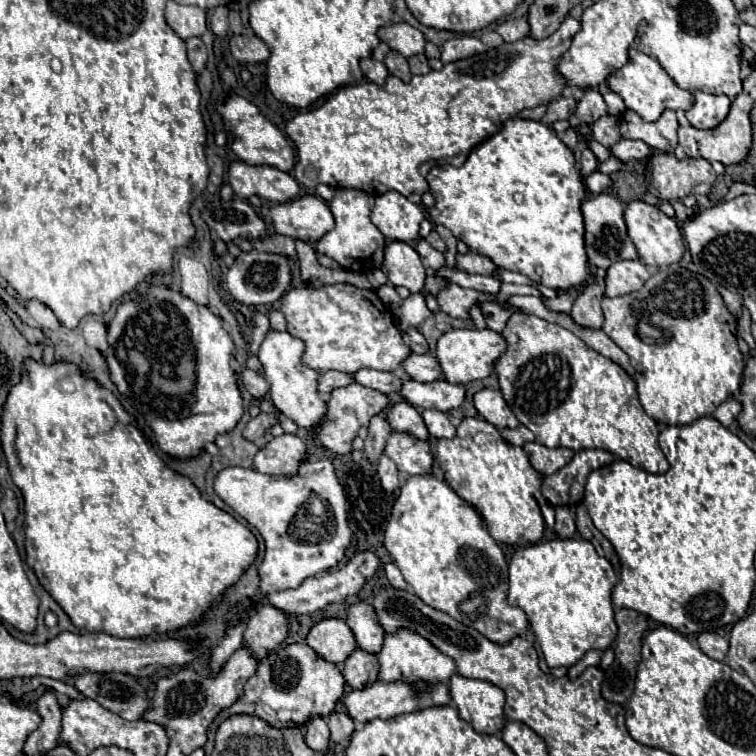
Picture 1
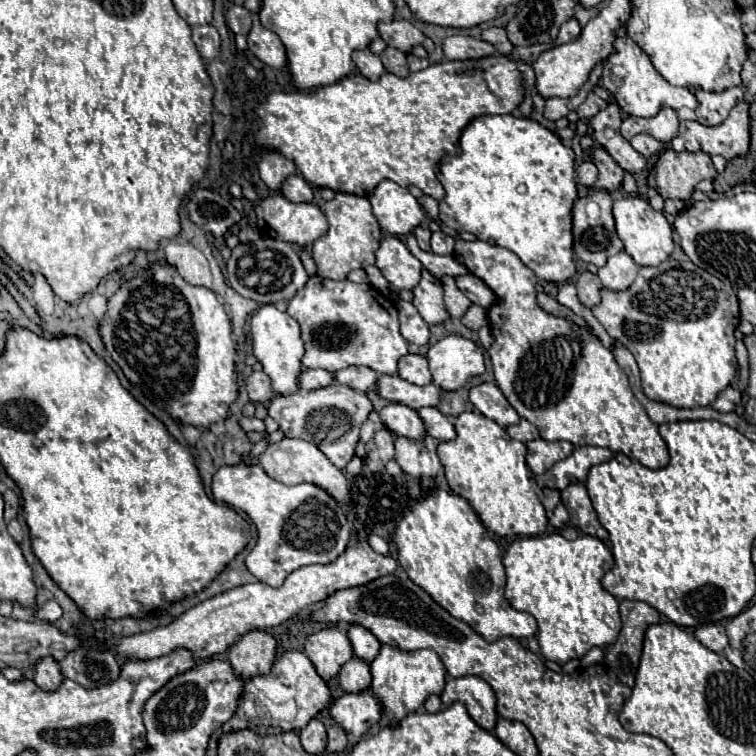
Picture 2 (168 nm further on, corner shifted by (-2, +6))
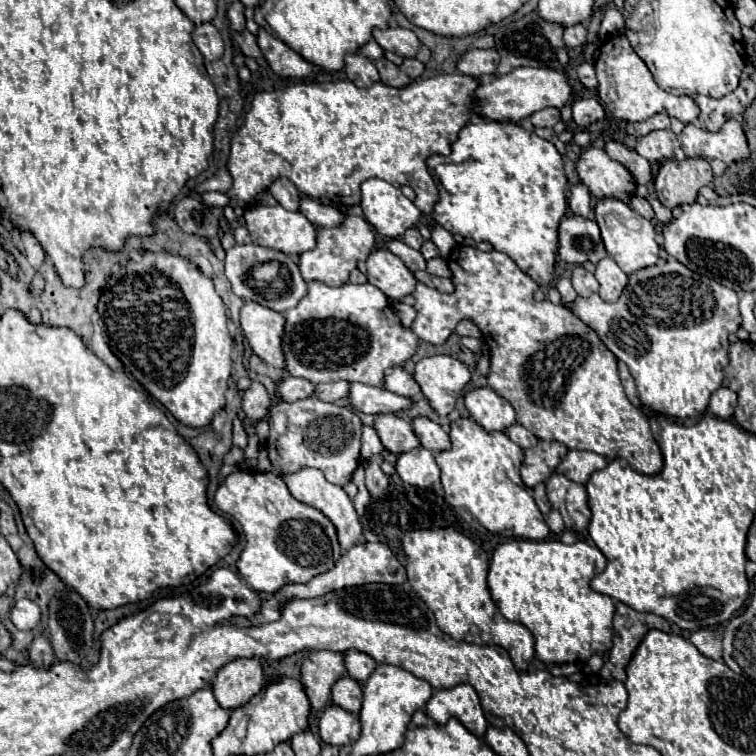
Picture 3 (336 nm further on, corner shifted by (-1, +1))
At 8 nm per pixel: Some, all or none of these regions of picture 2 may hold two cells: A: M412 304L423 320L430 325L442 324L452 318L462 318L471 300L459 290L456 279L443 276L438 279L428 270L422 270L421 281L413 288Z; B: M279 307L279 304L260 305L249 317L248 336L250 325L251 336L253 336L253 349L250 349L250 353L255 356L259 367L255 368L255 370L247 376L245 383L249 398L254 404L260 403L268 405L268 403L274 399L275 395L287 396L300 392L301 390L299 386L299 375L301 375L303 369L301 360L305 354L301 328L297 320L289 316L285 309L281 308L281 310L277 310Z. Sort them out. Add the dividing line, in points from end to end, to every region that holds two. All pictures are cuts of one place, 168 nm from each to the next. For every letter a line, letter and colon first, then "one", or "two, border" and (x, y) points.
A: two, border (440, 279), (444, 307), (450, 316)
B: two, border (258, 367), (270, 379), (275, 394)

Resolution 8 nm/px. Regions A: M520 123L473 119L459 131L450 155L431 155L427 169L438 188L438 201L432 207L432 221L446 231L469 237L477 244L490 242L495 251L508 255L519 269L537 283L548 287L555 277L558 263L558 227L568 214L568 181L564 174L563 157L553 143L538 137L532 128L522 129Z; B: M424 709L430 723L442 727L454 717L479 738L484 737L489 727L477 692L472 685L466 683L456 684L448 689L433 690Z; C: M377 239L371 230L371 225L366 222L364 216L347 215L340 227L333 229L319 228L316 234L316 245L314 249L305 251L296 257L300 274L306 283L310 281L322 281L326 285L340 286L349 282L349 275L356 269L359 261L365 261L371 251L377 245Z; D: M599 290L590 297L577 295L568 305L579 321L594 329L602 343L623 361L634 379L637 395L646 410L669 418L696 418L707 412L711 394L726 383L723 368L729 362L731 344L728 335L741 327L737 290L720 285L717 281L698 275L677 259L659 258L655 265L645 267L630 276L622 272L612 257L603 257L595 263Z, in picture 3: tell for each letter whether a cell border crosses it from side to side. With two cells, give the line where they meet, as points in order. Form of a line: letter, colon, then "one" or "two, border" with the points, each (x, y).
A: one
B: one
C: one
D: two, border (629, 276), (621, 293), (614, 302), (607, 302), (596, 294)

